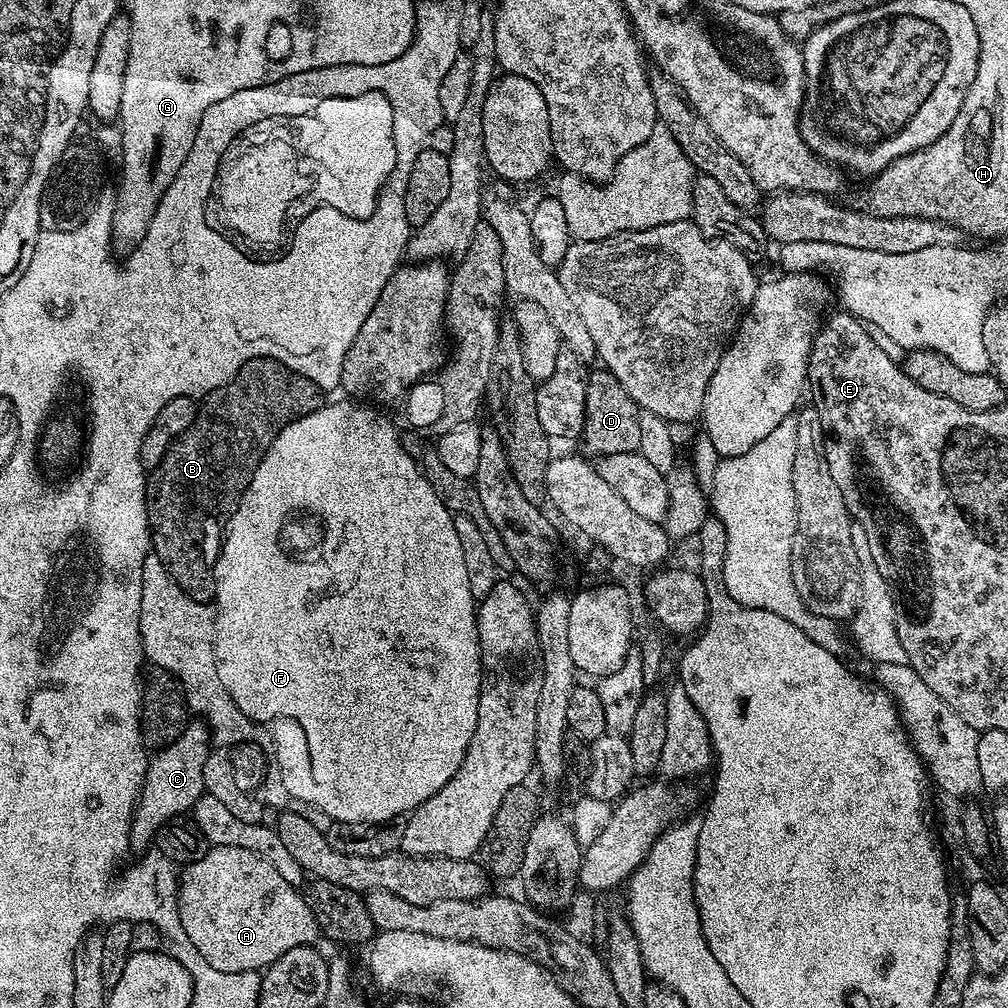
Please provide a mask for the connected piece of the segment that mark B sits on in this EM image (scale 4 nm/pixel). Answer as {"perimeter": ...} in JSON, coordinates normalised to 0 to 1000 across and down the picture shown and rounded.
{"perimeter":[[[262,353],[244,359],[227,381],[207,389],[188,427],[165,446],[147,481],[150,547],[188,593],[206,599],[214,594],[214,556],[224,521],[252,466],[276,431],[292,417],[319,404],[319,387],[308,375]]]}

